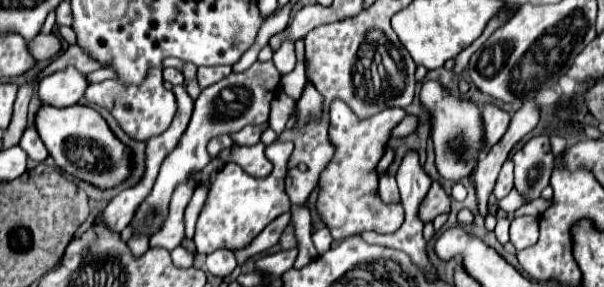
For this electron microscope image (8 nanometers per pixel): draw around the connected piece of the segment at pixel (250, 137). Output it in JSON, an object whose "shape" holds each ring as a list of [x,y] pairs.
{"shape":[[[268,122],[260,124],[260,126],[246,126],[238,134],[232,134],[232,140],[234,140],[234,144],[256,144],[256,142],[260,142],[262,132],[268,128],[270,128]]]}

